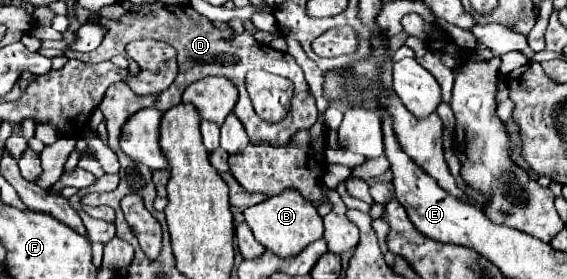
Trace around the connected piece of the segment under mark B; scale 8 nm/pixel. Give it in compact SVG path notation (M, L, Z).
M282 192L278 196L270 196L264 202L250 206L244 210L244 220L250 226L250 230L254 232L254 238L272 254L280 256L280 258L292 258L296 254L300 254L308 244L316 242L322 238L322 218L316 212L316 208L312 208L312 204L308 200L304 200L298 192Z

